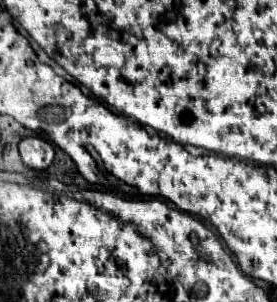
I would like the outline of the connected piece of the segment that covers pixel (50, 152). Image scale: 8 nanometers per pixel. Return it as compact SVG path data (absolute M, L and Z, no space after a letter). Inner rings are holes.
M25 137L19 143L19 153L21 153L23 163L31 169L37 169L37 171L47 169L55 157L53 145L41 137Z

